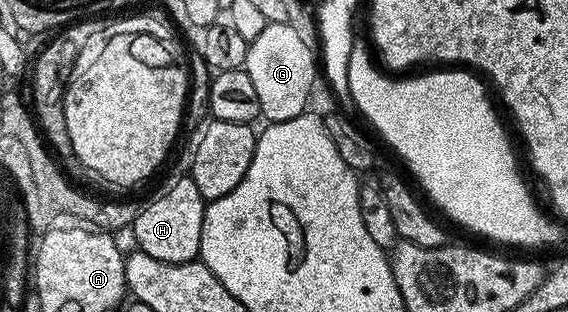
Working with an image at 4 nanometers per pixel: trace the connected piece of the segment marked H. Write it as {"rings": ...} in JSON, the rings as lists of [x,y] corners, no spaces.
{"rings":[[[188,177],[178,179],[159,199],[151,201],[147,207],[143,206],[134,218],[132,234],[136,242],[137,250],[144,252],[148,257],[156,257],[156,261],[168,261],[169,263],[193,263],[199,258],[202,250],[202,226],[204,225],[204,213],[207,200],[202,198],[200,189]]]}

